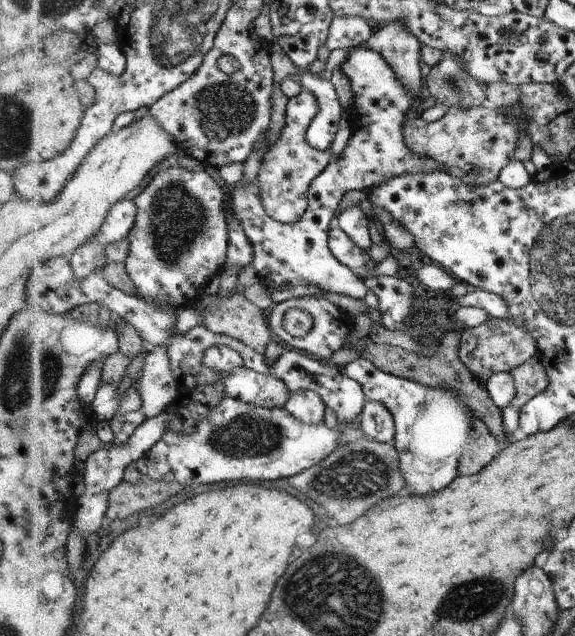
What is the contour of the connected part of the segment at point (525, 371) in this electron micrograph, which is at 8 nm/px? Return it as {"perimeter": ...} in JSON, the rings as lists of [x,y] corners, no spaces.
{"perimeter":[[[537,355],[526,365],[518,366],[510,373],[514,379],[514,385],[517,387],[516,396],[510,405],[519,409],[527,404],[531,398],[543,392],[549,383],[547,372],[545,372],[545,368],[543,368],[543,364],[541,364]]]}

